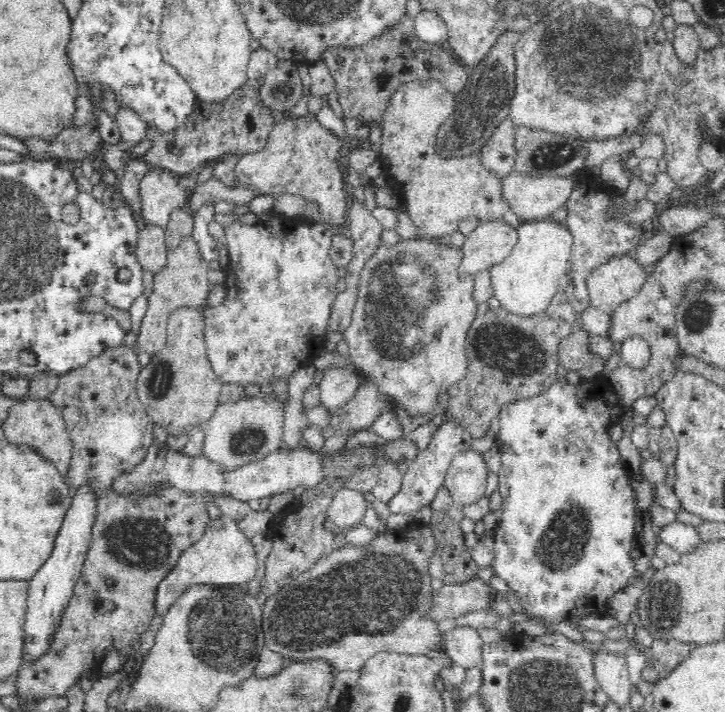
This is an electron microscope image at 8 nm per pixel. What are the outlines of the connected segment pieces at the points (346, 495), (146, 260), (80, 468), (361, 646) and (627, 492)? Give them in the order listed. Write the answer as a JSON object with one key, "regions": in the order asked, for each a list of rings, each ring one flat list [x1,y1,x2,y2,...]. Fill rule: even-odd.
{"regions":[[[350,486,338,488,332,496,332,502,328,506,328,519,345,531,351,526,362,523,368,503,362,493]],[[142,222,134,246,136,260,142,270,153,274,160,272,166,266,167,250,163,227]],[[120,344,110,346,100,354,91,358,82,367,68,370,60,374,56,389,50,394,50,400,54,407,62,414,70,439,74,444,70,470,65,476,69,494,73,493,86,478,91,478,95,488,102,493,107,491,112,484,112,478,121,471,130,470,136,462,145,458,148,448,153,442,153,421,146,413,144,406,136,397,137,375,141,366,138,363,137,350,135,347]],[[409,525,396,529,392,531,392,536,384,533,382,552,372,550,372,541,365,546,347,542,347,545,322,557,296,580,266,598,261,606,261,627,266,648,279,656,294,659,328,659,336,664,337,670,360,670,364,662,380,651,420,655,428,654,430,650,440,651,445,635,440,628,432,626,436,624,431,614,432,602,428,604,430,610,424,614,426,618,408,620,406,614,418,614,418,610,402,610,406,608,406,600,414,600,414,594,406,598,402,592,420,590,420,578,414,566,414,528],[388,616,398,620,388,620]],[[555,380,544,394,534,395,533,398,525,399,524,402,508,404,502,410,500,417,500,429,497,433,497,444,501,453,501,468,498,471,499,491,502,493,502,510,504,518,493,535,494,559,491,567,494,574,506,582,510,589,514,590,515,596,523,608,538,620,571,621,575,623,582,614,599,613,606,608,606,598,626,584,626,580,634,574,633,561,630,560,629,551,632,546,638,547,635,540,635,494,632,491,630,480,632,475,626,469,619,456,619,450,607,435,610,426,617,424,623,415,624,407,617,395,609,390,605,382,582,380,578,385,571,386,565,380]]]}

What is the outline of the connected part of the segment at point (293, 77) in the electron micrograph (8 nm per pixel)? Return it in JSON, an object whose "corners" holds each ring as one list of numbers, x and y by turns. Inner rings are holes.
{"corners":[[285,59,278,60,274,68,265,72,259,93,266,108,284,113,294,108,303,96,300,76,298,65]]}

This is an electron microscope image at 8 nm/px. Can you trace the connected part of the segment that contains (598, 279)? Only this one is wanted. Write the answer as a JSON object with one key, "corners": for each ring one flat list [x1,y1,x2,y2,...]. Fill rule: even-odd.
{"corners":[[634,252,612,256,594,270,591,270,587,277,590,304,610,315,621,302,632,298,641,289,641,286,644,286,647,278,648,272,646,272,645,266,642,266,636,260]]}

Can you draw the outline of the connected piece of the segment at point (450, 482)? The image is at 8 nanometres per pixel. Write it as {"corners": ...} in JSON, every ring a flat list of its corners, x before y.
{"corners":[[470,448,452,458,443,487,456,503,474,503,484,496,487,475,481,454]]}

